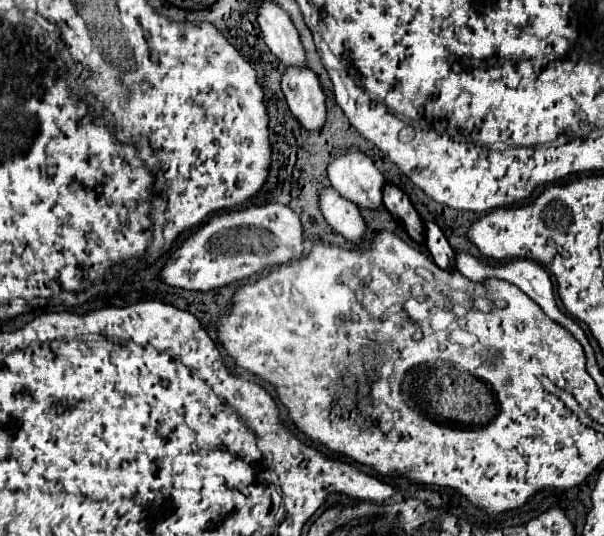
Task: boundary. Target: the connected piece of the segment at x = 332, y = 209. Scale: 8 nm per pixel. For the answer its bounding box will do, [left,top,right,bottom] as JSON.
[318,187,366,243]

